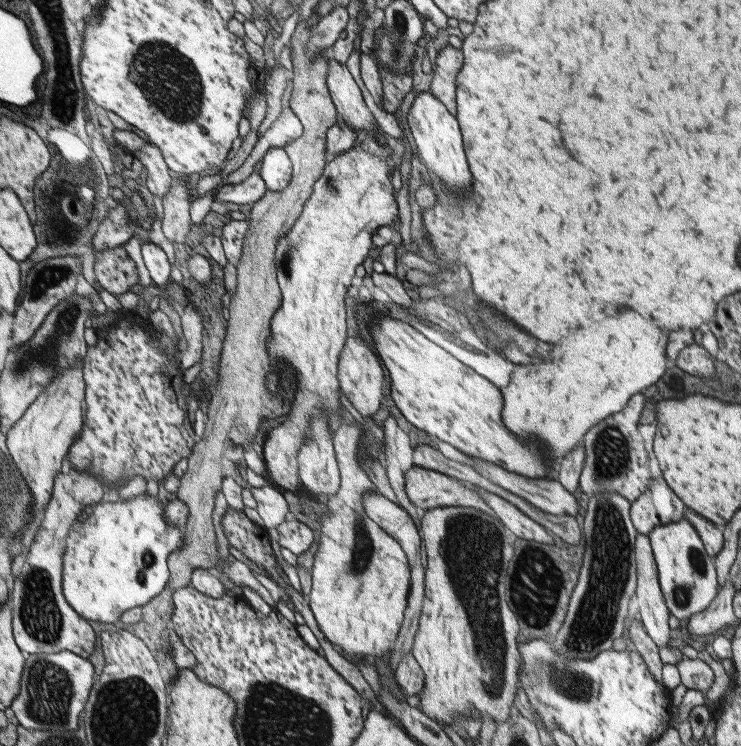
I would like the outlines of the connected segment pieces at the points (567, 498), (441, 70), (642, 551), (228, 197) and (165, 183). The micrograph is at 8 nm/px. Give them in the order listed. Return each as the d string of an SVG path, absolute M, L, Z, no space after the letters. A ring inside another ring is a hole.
M472 458L472 460L478 471L484 470L488 474L488 479L492 483L502 487L508 493L520 496L536 508L558 517L564 515L574 517L578 514L576 498L560 482L518 476L482 459Z
M446 45L439 52L429 91L437 95L451 112L456 112L456 81L463 66L464 54L458 48Z
M636 532L635 548L638 570L634 598L640 606L640 618L637 619L643 624L648 636L662 648L668 645L672 636L668 625L670 613L659 585L657 564L649 536Z
M255 172L244 184L222 186L218 189L216 200L219 202L234 202L236 204L250 204L251 206L262 200L267 186L260 172Z
M150 141L146 143L146 146L143 146L142 150L133 155L145 165L149 190L164 200L172 190L174 174L172 174L163 150L156 143Z

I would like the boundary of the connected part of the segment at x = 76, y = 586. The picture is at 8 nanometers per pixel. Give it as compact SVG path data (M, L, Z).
M147 492L131 500L102 502L92 507L91 516L77 523L67 540L65 596L84 618L116 625L128 610L150 605L165 593L174 575L169 559L185 545L186 532L166 521L167 506L158 500L158 496L149 496Z

